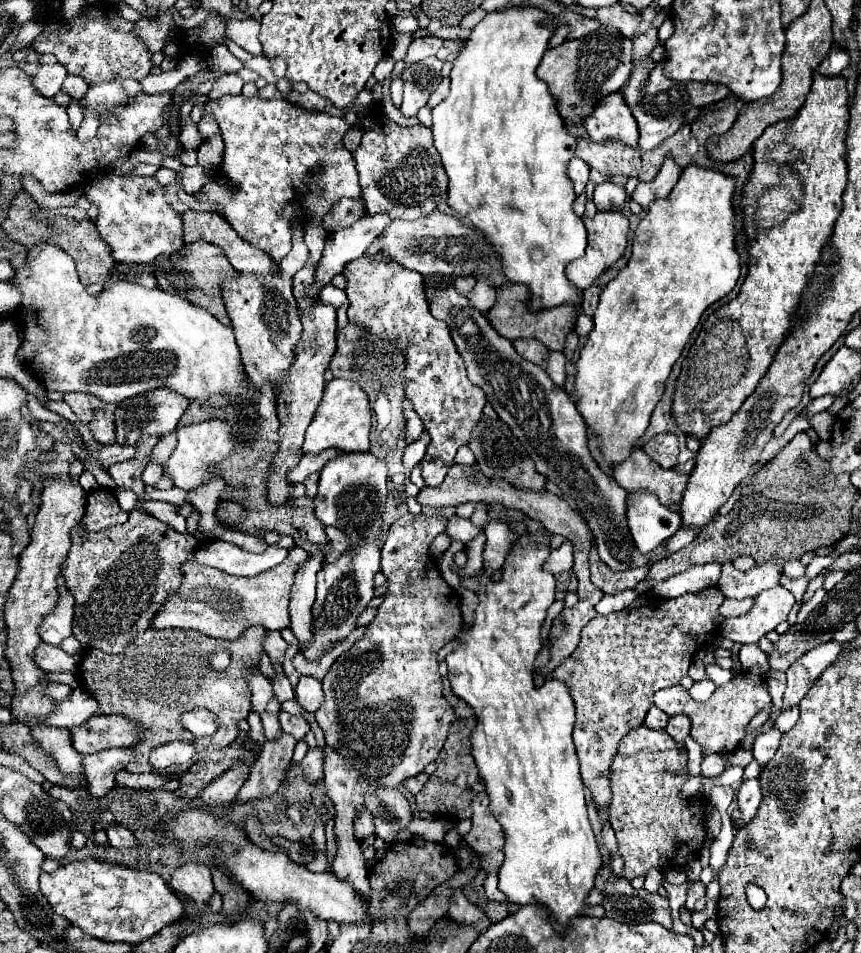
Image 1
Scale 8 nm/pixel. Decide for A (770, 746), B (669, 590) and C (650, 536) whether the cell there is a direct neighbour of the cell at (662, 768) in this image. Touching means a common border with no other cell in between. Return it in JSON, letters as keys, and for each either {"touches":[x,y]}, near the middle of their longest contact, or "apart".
{"A":"apart","B":"apart","C":"apart"}

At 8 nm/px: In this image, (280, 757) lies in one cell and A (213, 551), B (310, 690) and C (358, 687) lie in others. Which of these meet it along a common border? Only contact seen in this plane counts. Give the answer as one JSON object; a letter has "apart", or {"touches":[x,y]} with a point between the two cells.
{"A":"apart","B":"apart","C":"apart"}

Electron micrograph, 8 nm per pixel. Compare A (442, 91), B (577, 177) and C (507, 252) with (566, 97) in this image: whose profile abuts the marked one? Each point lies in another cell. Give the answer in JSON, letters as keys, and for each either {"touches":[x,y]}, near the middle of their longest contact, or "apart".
{"A":"apart","B":"apart","C":{"touches":[548,90]}}

